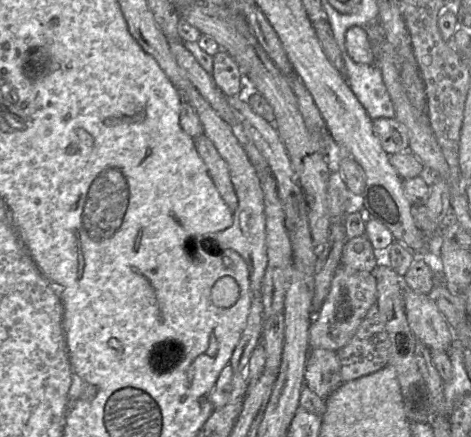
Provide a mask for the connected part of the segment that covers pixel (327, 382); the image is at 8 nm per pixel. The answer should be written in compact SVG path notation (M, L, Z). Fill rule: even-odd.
M326 349L310 350L304 369L304 385L326 400L342 384L336 352Z

